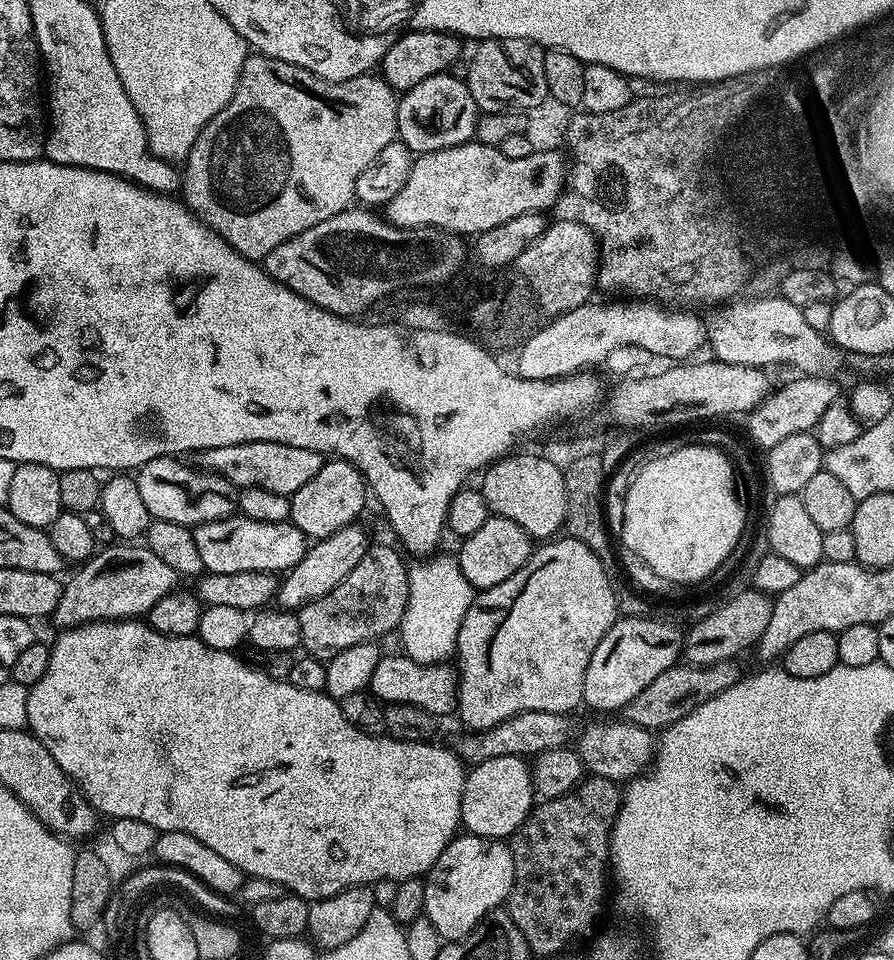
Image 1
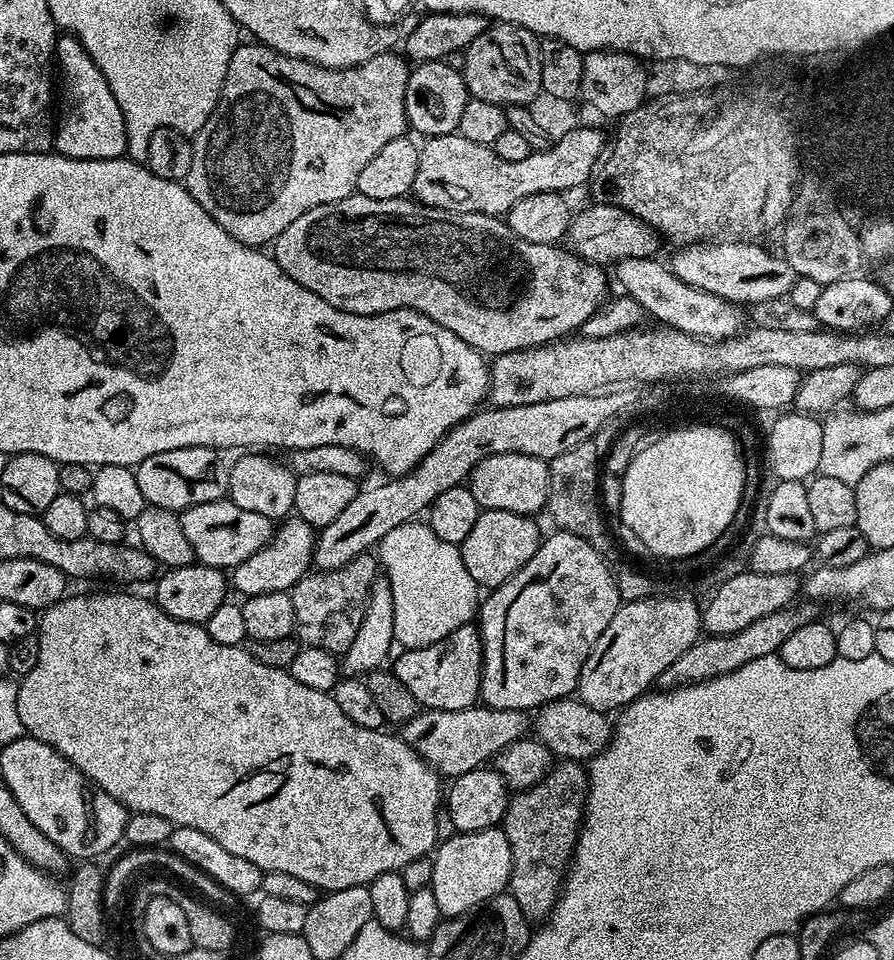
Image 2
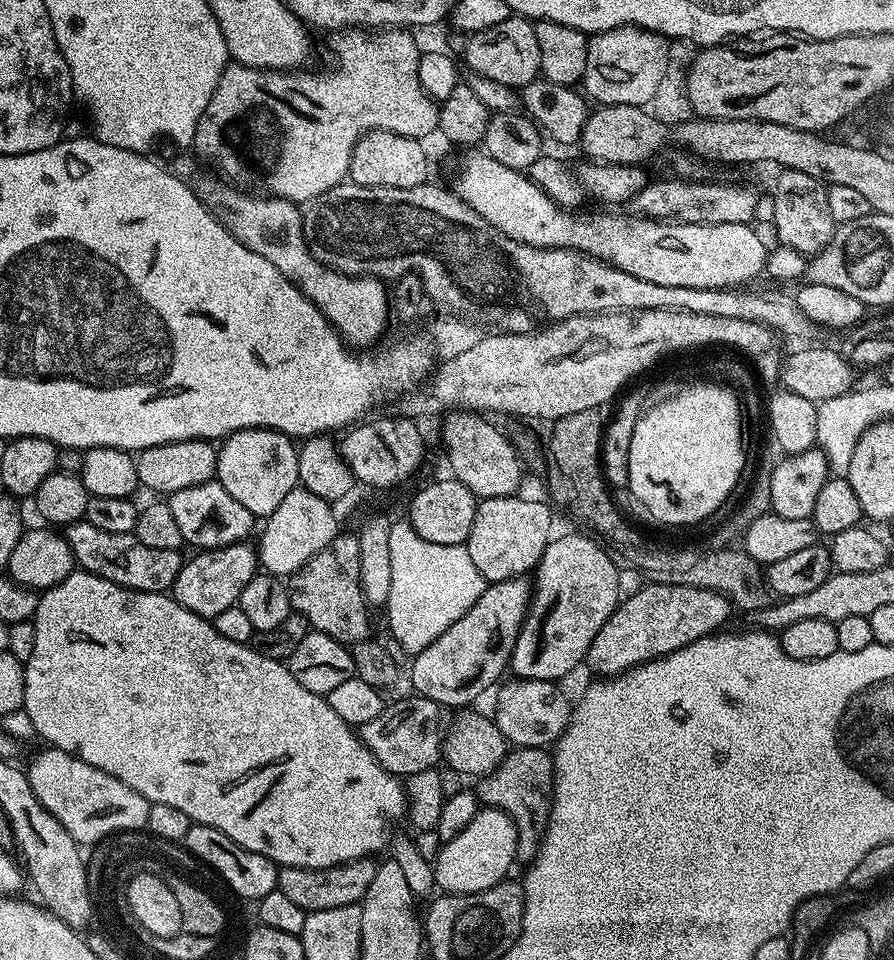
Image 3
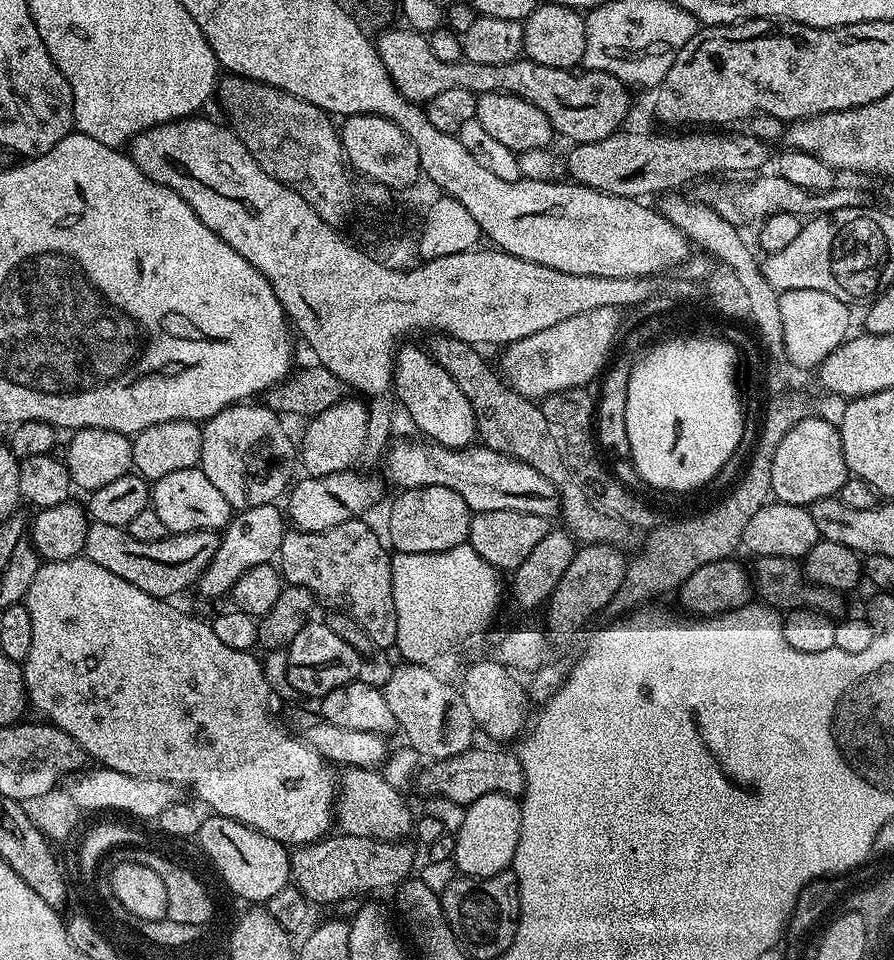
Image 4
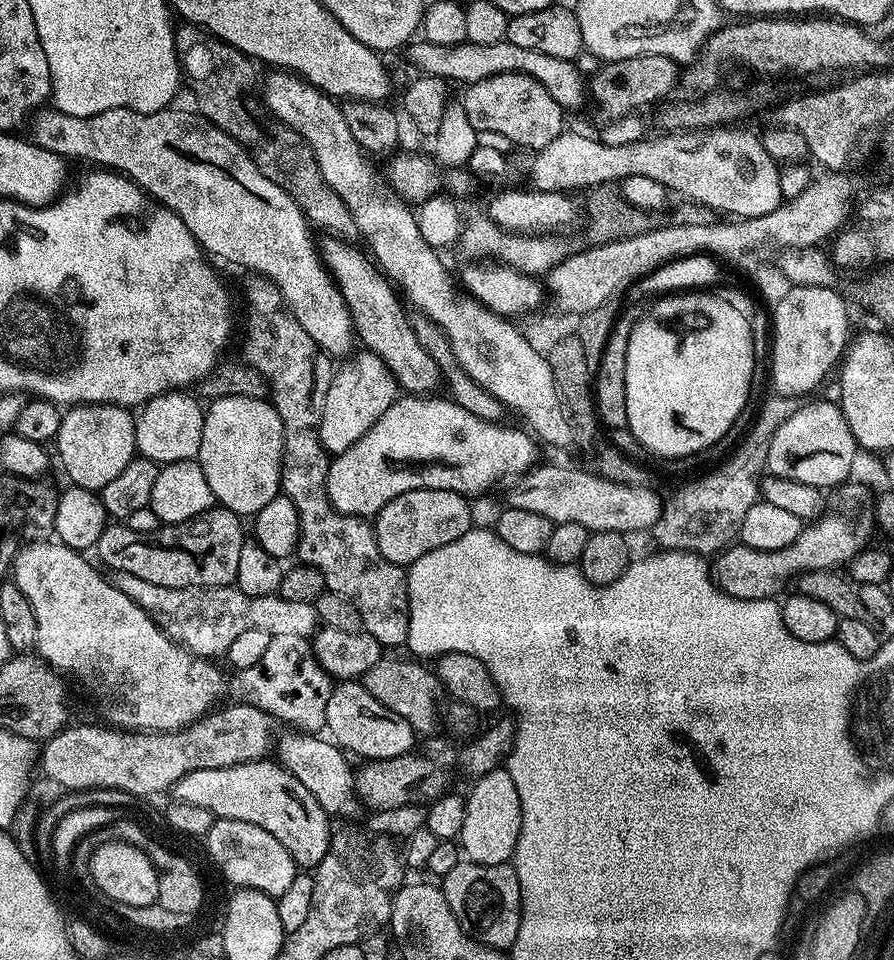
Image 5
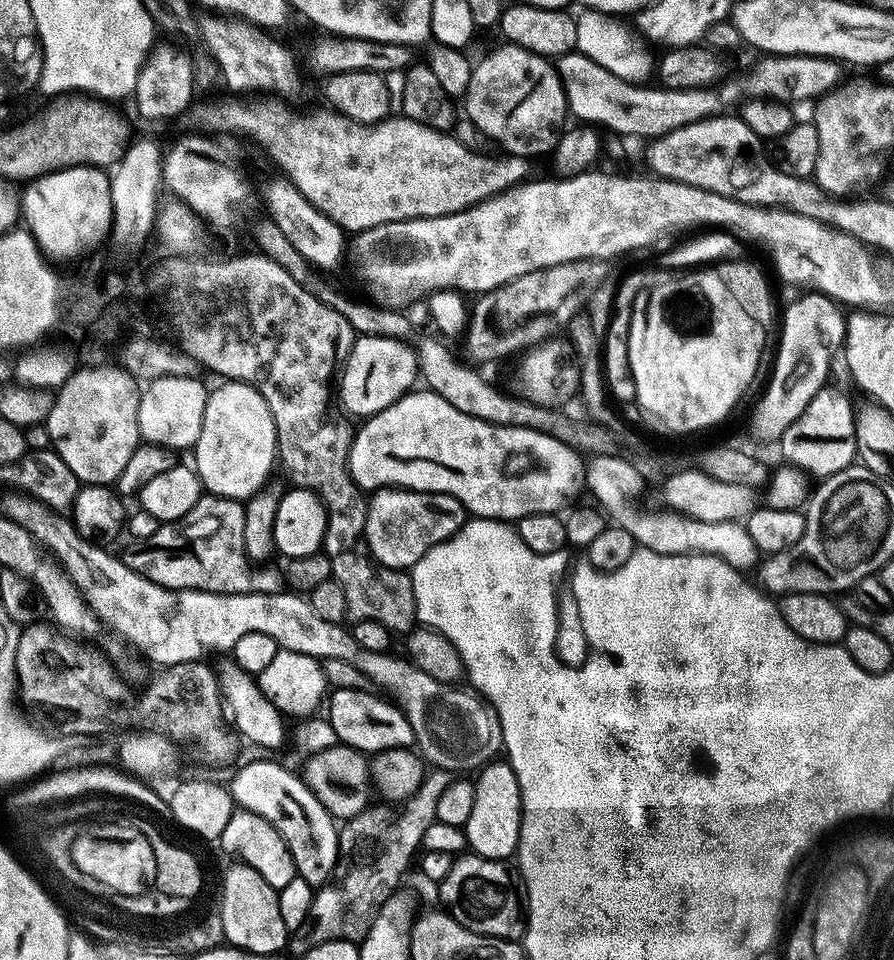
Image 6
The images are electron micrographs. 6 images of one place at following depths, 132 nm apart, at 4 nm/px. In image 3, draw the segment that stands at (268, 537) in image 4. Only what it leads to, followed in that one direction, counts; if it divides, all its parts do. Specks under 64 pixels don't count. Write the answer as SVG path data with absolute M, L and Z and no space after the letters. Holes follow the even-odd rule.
M237 542L230 546L222 546L221 548L209 548L207 550L197 551L196 556L188 556L185 559L182 570L178 570L178 578L174 578L170 589L172 599L177 600L182 606L186 606L186 610L190 610L194 614L205 618L211 618L222 614L222 610L234 608L239 605L240 595L246 586L246 582L250 582L250 578L254 578L258 574L258 552L255 547L251 548L251 543Z

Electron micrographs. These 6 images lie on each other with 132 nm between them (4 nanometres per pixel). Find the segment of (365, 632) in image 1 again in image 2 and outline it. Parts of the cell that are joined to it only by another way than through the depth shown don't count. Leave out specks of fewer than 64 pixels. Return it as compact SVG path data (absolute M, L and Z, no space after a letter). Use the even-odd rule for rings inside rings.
M372 554L355 556L338 570L312 570L307 576L303 576L290 590L296 615L295 635L301 645L333 654L346 653L362 624L363 615L366 614L367 598L377 577L378 560L377 557L375 560Z

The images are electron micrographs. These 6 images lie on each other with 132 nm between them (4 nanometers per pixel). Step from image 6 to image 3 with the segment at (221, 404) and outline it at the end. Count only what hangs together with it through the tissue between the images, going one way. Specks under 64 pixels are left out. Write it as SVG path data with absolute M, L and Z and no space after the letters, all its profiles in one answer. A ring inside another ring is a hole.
M247 428L225 436L216 453L215 479L224 487L226 494L230 494L230 498L235 498L241 506L246 506L254 518L267 518L274 514L274 510L278 510L282 503L282 498L286 498L286 494L297 487L299 478L298 448L293 437L269 428Z

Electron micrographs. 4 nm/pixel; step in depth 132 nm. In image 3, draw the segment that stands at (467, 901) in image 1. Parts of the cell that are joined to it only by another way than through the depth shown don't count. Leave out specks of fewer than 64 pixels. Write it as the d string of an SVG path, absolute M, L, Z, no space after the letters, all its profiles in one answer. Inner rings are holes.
M481 807L470 818L470 826L458 834L458 838L443 841L435 858L436 886L441 893L454 896L478 894L490 890L509 875L516 859L516 827L505 812L497 808Z

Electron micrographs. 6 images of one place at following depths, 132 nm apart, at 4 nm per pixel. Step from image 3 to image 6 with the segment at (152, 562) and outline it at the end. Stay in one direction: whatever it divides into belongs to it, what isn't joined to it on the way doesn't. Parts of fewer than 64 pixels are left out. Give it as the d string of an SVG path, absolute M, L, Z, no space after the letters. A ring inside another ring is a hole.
M204 494L194 510L177 520L161 523L150 538L128 542L119 557L130 570L167 588L193 588L214 594L281 591L282 576L277 569L275 572L268 568L272 566L264 566L261 572L254 572L250 568L242 542L243 529L244 504L241 501Z

